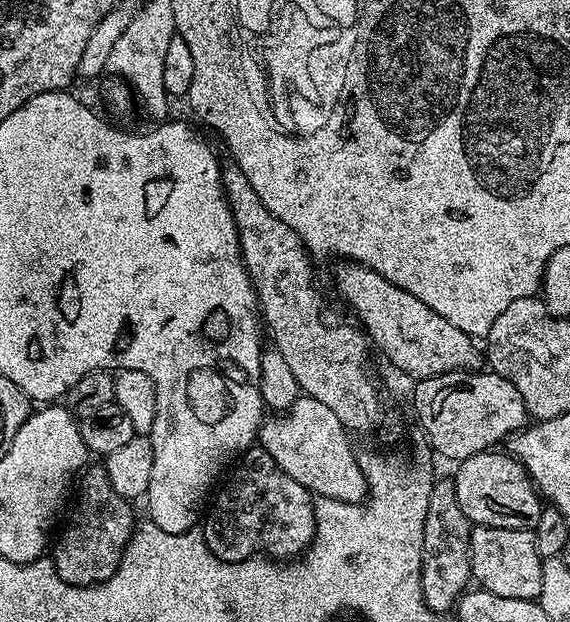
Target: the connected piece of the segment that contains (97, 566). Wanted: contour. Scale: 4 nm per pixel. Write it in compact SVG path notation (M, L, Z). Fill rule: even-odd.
M104 464L91 465L80 474L81 490L77 493L73 518L66 523L57 546L56 541L52 546L53 553L51 549L51 560L58 575L72 585L99 585L106 581L121 562L135 528L133 509L129 506L132 504L113 490Z

